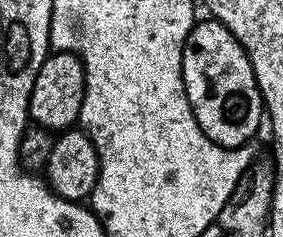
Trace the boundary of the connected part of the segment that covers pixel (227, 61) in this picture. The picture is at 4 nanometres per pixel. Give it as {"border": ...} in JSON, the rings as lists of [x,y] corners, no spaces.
{"border":[[[199,21],[190,30],[182,57],[182,75],[188,100],[205,134],[221,146],[244,146],[264,122],[262,93],[245,48],[223,22]]]}

